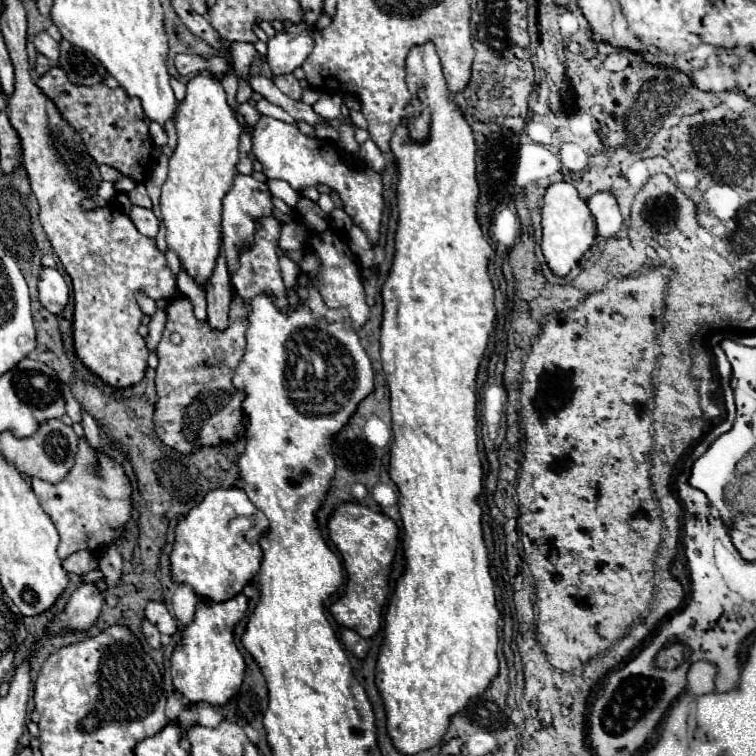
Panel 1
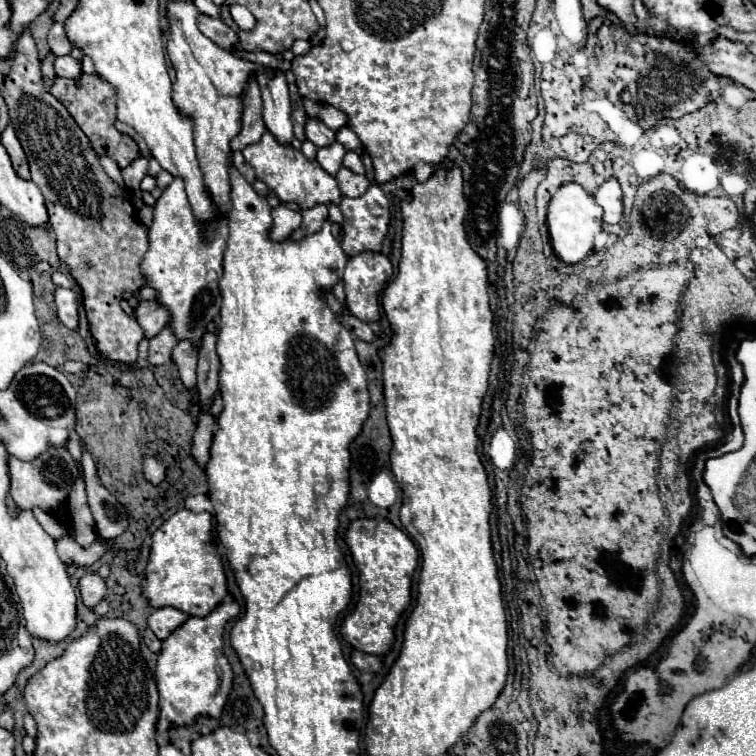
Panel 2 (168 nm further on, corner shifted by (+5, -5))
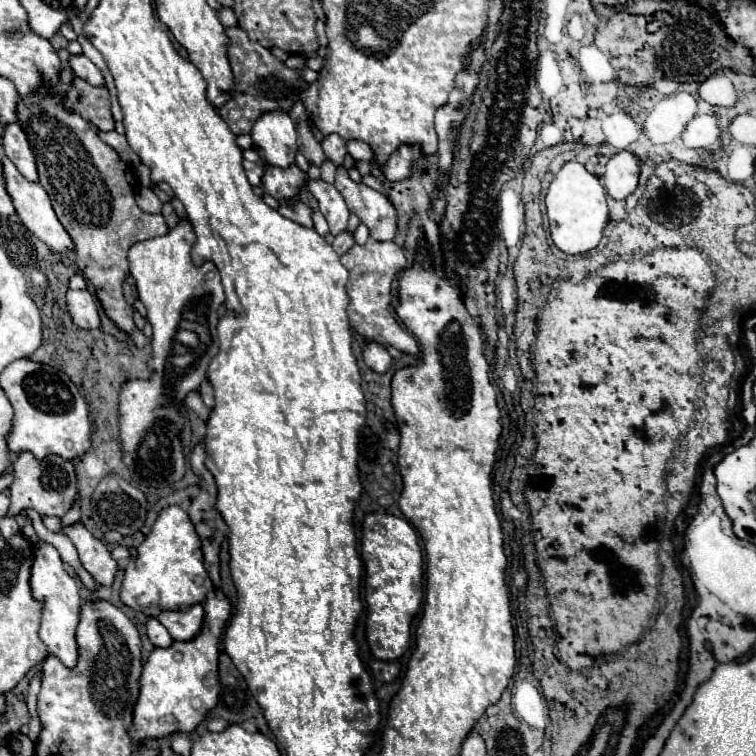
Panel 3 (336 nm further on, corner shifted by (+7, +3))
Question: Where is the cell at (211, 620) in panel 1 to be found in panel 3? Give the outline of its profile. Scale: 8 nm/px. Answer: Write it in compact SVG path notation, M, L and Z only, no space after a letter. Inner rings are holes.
M215 596L203 602L205 622L197 638L189 642L175 642L171 648L155 648L143 664L139 680L139 698L133 706L133 724L129 736L135 742L165 738L175 732L193 732L205 714L217 704L217 658L219 642L225 622L231 614L231 604L223 596Z

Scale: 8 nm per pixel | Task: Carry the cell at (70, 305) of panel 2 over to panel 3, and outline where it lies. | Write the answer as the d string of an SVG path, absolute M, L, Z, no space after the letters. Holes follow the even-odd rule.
M69 290L67 306L69 306L69 314L77 326L87 328L87 330L101 326L97 300L87 290Z

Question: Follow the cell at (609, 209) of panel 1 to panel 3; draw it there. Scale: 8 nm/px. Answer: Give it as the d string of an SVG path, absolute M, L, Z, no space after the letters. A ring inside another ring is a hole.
M619 152L607 162L607 172L605 172L605 190L615 198L615 200L625 200L629 194L635 192L639 184L639 158L631 152Z

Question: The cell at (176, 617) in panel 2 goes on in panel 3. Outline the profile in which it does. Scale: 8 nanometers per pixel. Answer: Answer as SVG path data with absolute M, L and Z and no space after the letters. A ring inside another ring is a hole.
M195 604L191 610L185 612L163 612L159 616L159 622L169 630L173 640L185 642L193 640L197 632L201 632L201 620L203 620L203 604Z

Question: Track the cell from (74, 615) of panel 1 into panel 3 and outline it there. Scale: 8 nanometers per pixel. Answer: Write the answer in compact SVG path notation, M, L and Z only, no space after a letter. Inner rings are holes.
M81 522L66 526L65 534L71 538L71 542L75 544L79 558L83 562L83 566L87 568L87 572L103 586L111 586L115 572L119 568L117 560L113 560L111 550L107 548L107 544L103 540L97 540Z

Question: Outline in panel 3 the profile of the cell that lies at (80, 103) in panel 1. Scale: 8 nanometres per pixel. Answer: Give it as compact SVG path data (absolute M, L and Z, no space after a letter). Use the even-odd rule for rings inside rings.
M75 78L71 90L67 92L69 104L85 120L93 122L99 130L113 130L115 120L111 116L111 94L107 88L89 86L85 80Z

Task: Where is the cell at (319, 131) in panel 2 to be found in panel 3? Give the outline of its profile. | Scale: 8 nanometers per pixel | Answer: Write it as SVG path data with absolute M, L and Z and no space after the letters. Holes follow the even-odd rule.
M329 134L329 136L323 138L321 146L323 146L325 156L327 156L335 166L341 166L341 164L343 164L343 160L345 160L345 156L347 156L347 146L345 146L345 140L343 140L341 136Z

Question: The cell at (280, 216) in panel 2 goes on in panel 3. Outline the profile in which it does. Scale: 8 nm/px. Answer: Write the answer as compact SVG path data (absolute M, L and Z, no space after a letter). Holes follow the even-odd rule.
M293 200L291 204L281 204L281 208L279 208L279 212L283 214L283 216L287 216L287 218L291 218L293 222L299 222L299 224L303 224L303 226L307 226L307 228L313 228L313 210L307 206L307 204L303 204L301 200Z

